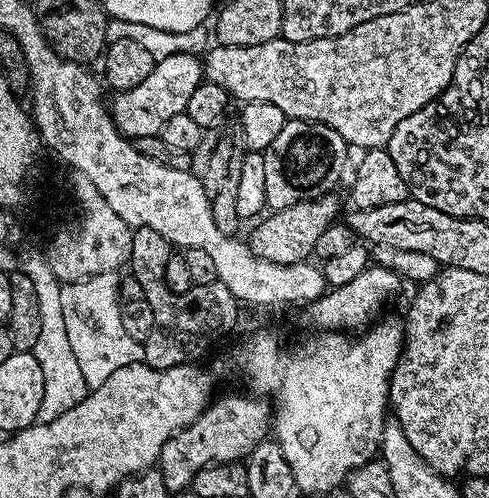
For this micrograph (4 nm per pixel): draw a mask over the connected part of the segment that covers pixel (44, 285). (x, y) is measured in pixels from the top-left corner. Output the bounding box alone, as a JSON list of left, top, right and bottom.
[19,253,91,425]

